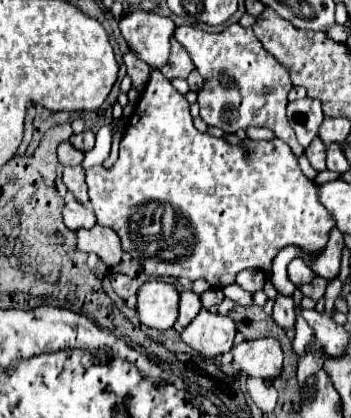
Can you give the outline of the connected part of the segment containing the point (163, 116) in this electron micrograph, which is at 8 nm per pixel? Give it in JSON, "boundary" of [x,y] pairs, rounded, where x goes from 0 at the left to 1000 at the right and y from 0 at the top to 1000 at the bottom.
{"boundary":[[[442,167],[413,206],[413,220],[402,225],[402,239],[385,254],[385,273],[368,282],[368,297],[350,316],[345,344],[339,344],[339,378],[316,402],[293,402],[293,397],[259,397],[248,402],[248,445],[254,445],[254,478],[271,507],[271,522],[288,541],[316,545],[322,555],[333,555],[333,565],[345,569],[350,598],[373,608],[379,622],[390,622],[402,632],[402,641],[425,656],[425,660],[487,660],[487,665],[533,665],[533,670],[561,670],[578,665],[590,670],[601,684],[613,689],[641,689],[652,679],[670,675],[675,656],[687,646],[744,646],[761,656],[761,665],[772,665],[772,632],[783,622],[783,612],[818,593],[818,589],[846,589],[863,598],[863,622],[875,632],[886,632],[886,622],[897,612],[909,612],[920,603],[920,593],[932,589],[937,574],[937,555],[954,545],[954,526],[937,517],[937,507],[915,493],[897,445],[892,435],[858,411],[852,388],[840,383],[829,354],[795,335],[721,335],[721,330],[698,330],[687,335],[687,344],[652,344],[635,330],[613,330],[595,325],[584,316],[567,316],[550,301],[544,273],[538,273],[538,244],[521,225],[510,225],[487,196],[453,172]]]}

